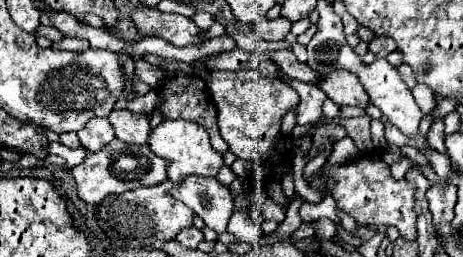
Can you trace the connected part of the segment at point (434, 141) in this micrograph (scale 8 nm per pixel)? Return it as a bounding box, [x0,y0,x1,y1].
[427,119,446,154]

